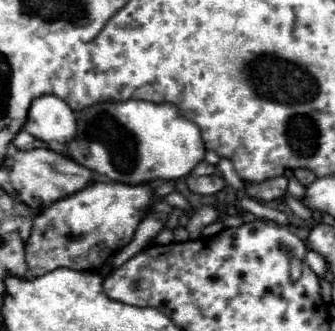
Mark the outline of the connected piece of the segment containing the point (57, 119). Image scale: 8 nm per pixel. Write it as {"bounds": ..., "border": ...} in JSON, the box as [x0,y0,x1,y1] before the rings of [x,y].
{"bounds":[25,96,75,142],"border":[[[39,96],[29,108],[25,130],[43,142],[69,142],[75,136],[75,114],[57,96]]]}

